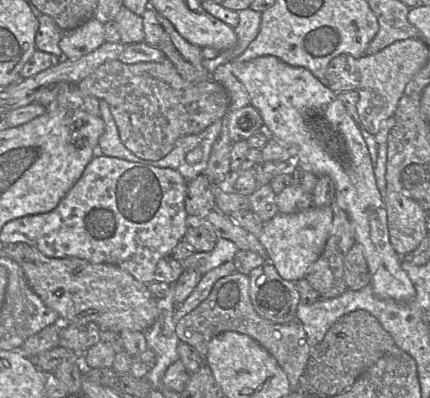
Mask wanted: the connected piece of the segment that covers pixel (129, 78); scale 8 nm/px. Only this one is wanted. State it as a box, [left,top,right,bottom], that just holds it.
[75,58,229,161]

